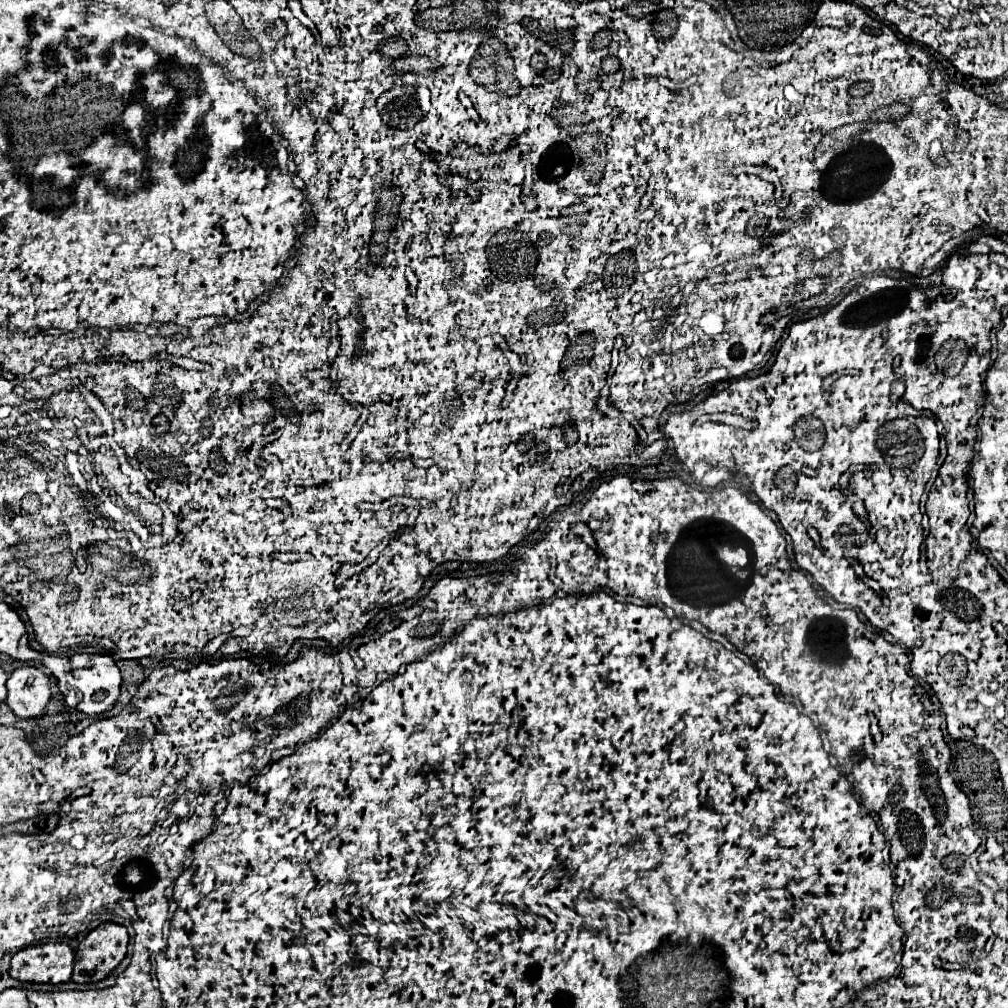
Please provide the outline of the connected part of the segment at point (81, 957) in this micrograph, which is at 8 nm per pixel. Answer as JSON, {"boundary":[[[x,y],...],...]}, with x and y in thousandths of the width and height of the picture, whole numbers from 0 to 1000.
{"boundary":[[[104,915],[90,923],[74,944],[72,974],[96,974],[102,972],[126,944],[126,923],[120,917]]]}

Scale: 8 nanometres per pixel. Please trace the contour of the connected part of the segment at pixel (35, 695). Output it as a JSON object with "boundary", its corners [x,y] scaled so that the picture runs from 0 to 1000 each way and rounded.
{"boundary":[[[21,661],[9,669],[7,675],[7,698],[17,712],[41,710],[49,692],[49,673],[35,661]]]}

